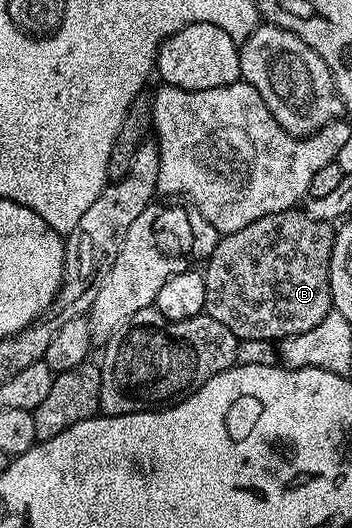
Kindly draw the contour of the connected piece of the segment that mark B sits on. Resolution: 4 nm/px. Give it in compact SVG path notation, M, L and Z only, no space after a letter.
M294 208L272 213L233 234L222 236L203 266L207 288L204 313L219 320L238 340L273 342L315 328L333 309L329 265L334 233L330 223L317 221L306 211Z

